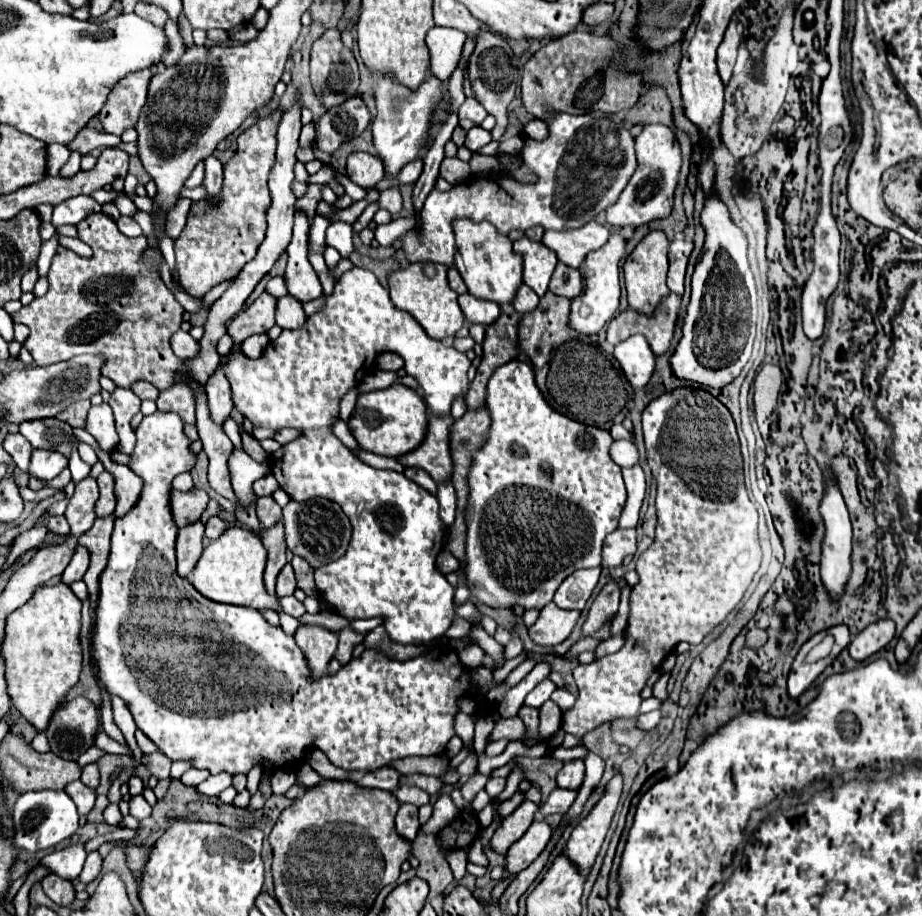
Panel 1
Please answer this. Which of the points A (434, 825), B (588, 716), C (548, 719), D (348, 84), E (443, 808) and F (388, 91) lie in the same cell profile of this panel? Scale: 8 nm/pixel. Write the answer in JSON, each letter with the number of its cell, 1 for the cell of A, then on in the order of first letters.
{"A":1,"B":2,"C":3,"D":4,"E":1,"F":5}

